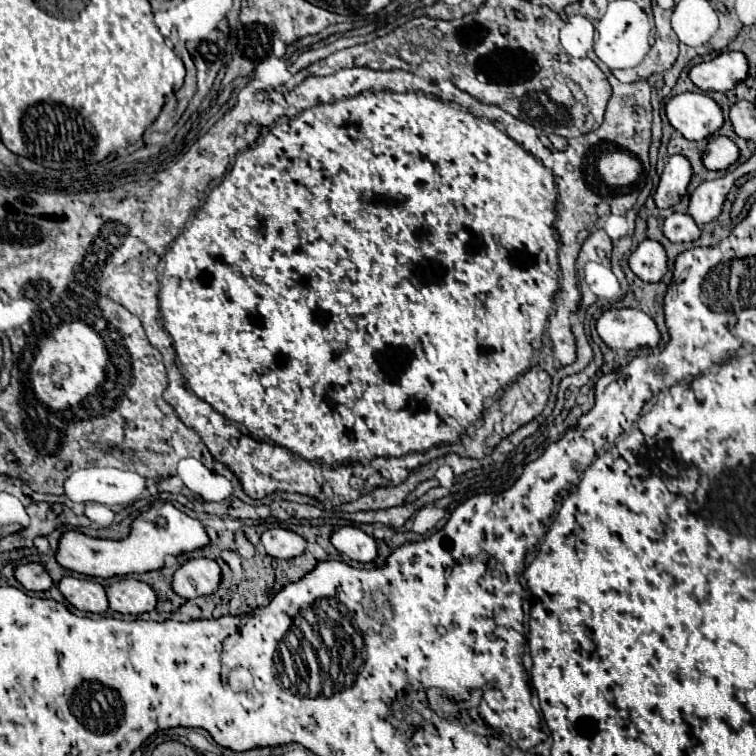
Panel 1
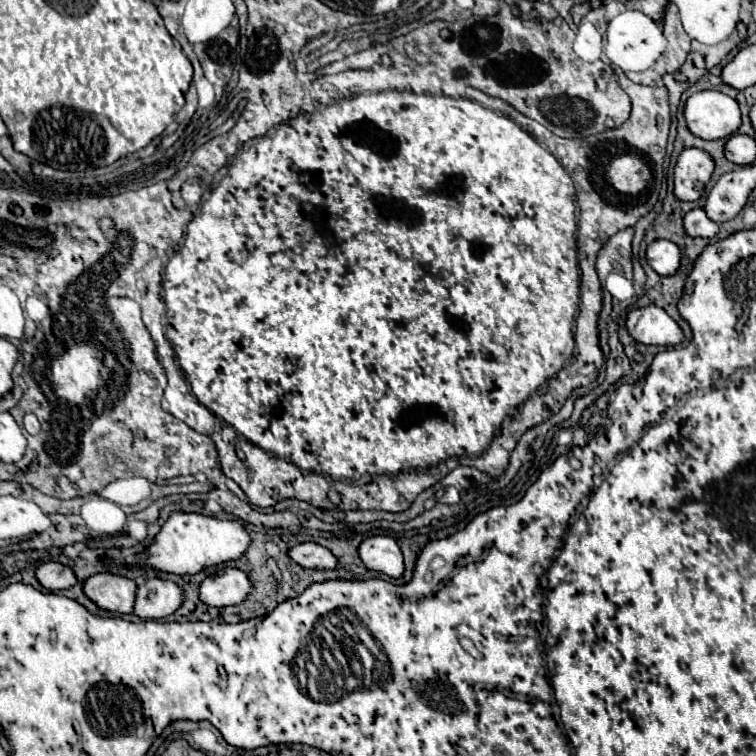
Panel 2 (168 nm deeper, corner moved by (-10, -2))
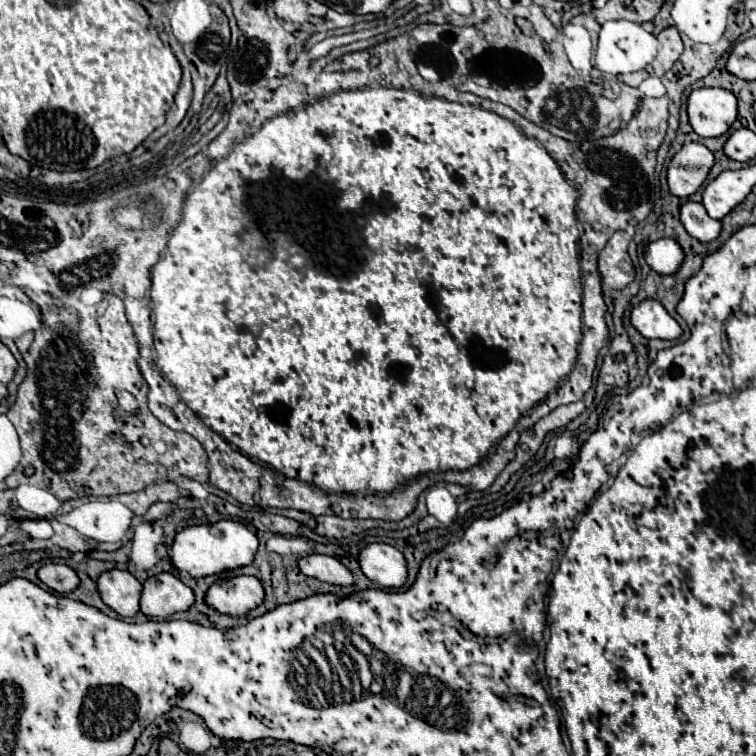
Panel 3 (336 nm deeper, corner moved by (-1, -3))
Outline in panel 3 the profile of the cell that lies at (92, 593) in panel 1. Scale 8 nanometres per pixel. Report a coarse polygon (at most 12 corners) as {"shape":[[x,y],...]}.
{"shape":[[127,570],[97,582],[103,602],[119,616],[135,616],[143,584]]}

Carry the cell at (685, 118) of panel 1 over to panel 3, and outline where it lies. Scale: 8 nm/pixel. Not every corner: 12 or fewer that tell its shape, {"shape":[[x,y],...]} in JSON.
{"shape":[[697,88],[687,114],[699,136],[721,136],[737,118],[725,88]]}

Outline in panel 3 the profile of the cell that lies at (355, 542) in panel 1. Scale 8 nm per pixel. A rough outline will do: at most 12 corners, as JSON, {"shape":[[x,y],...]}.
{"shape":[[391,544],[361,550],[363,574],[381,588],[401,588],[407,560]]}

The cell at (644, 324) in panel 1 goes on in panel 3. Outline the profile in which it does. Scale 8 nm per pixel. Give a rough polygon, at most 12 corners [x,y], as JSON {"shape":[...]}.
{"shape":[[655,298],[631,312],[631,324],[645,338],[677,340],[681,326]]}

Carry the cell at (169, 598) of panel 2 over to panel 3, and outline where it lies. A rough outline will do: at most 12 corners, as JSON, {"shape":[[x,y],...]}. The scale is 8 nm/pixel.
{"shape":[[169,572],[143,584],[141,612],[165,618],[189,610],[193,590]]}

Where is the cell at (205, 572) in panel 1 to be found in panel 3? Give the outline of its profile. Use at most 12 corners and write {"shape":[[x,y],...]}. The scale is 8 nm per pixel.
{"shape":[[255,576],[217,580],[205,602],[217,612],[245,616],[263,604]]}

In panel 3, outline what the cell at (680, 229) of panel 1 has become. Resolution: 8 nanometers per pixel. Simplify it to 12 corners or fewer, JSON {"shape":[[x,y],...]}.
{"shape":[[701,202],[681,206],[685,230],[699,242],[711,242],[721,222],[709,218]]}

